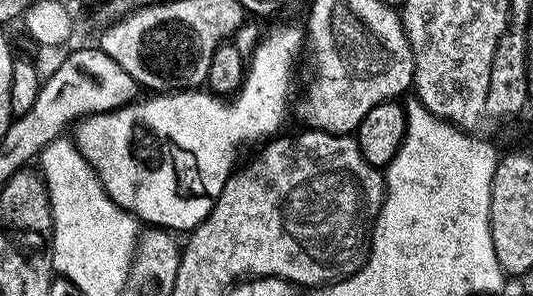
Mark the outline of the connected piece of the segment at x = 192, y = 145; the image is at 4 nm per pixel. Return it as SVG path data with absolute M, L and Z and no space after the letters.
M279 26L264 36L263 42L249 54L243 82L228 100L216 96L206 89L155 92L151 98L138 100L110 110L108 114L91 114L74 127L73 141L81 156L99 178L105 192L118 206L134 214L140 223L153 228L174 232L190 232L200 226L209 216L221 188L236 169L235 157L242 146L270 140L280 133L287 122L287 109L291 106L291 81L295 78L295 53L305 46L305 34L295 26Z

